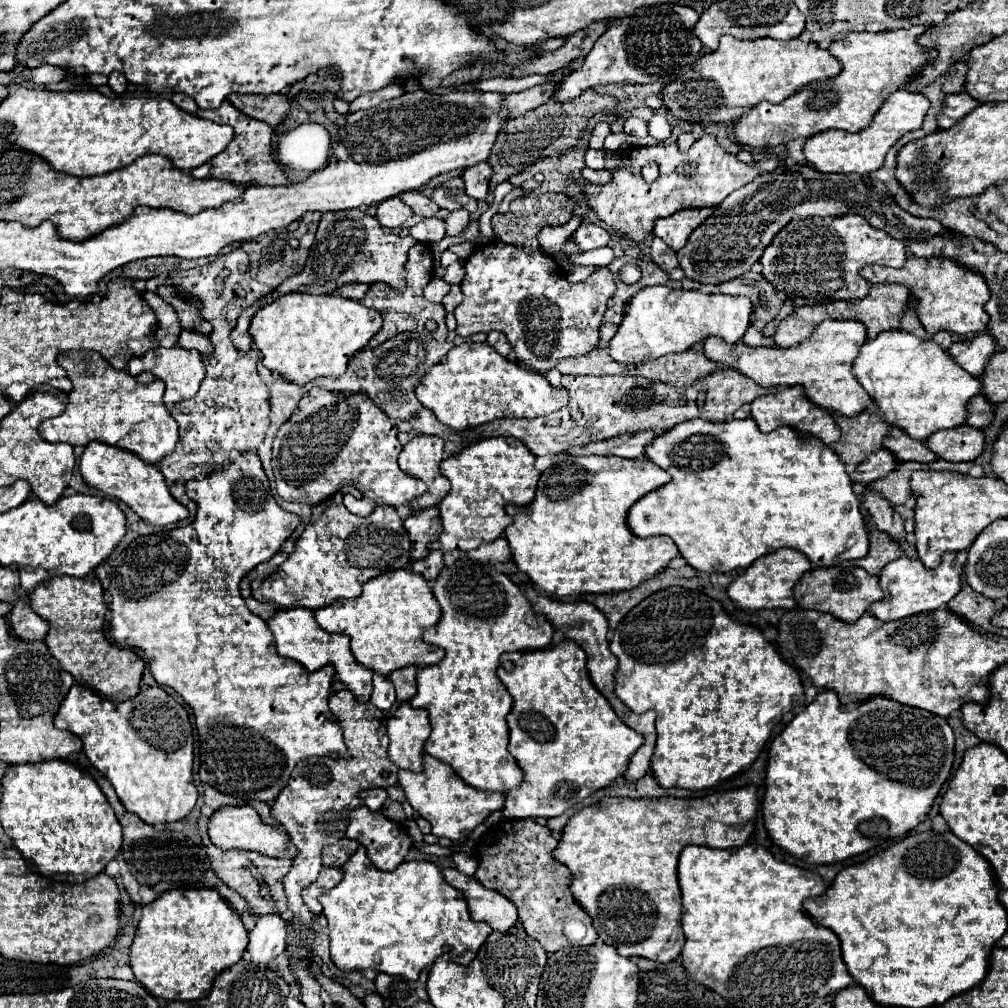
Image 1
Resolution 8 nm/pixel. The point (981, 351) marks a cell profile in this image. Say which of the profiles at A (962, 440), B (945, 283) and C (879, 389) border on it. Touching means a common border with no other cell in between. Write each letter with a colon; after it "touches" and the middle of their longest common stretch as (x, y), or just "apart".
A: apart
B: touches (977, 334)
C: touches (960, 366)

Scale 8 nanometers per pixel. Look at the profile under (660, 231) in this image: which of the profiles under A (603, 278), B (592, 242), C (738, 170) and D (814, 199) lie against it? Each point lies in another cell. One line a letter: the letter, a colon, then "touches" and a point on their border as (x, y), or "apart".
A: apart
B: apart
C: touches (678, 211)
D: touches (694, 228)

